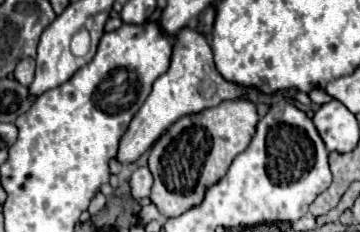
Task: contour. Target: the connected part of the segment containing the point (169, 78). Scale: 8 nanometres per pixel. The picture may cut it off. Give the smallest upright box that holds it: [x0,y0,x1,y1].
[116,24,252,164]

